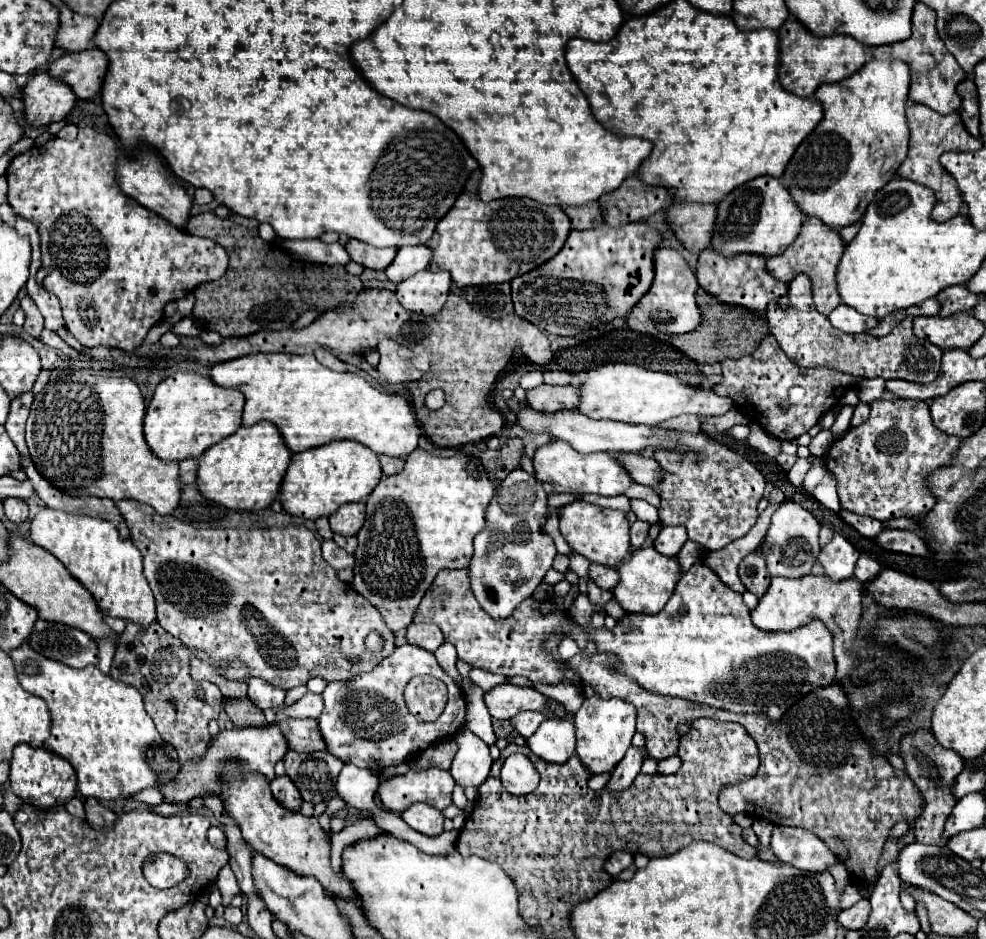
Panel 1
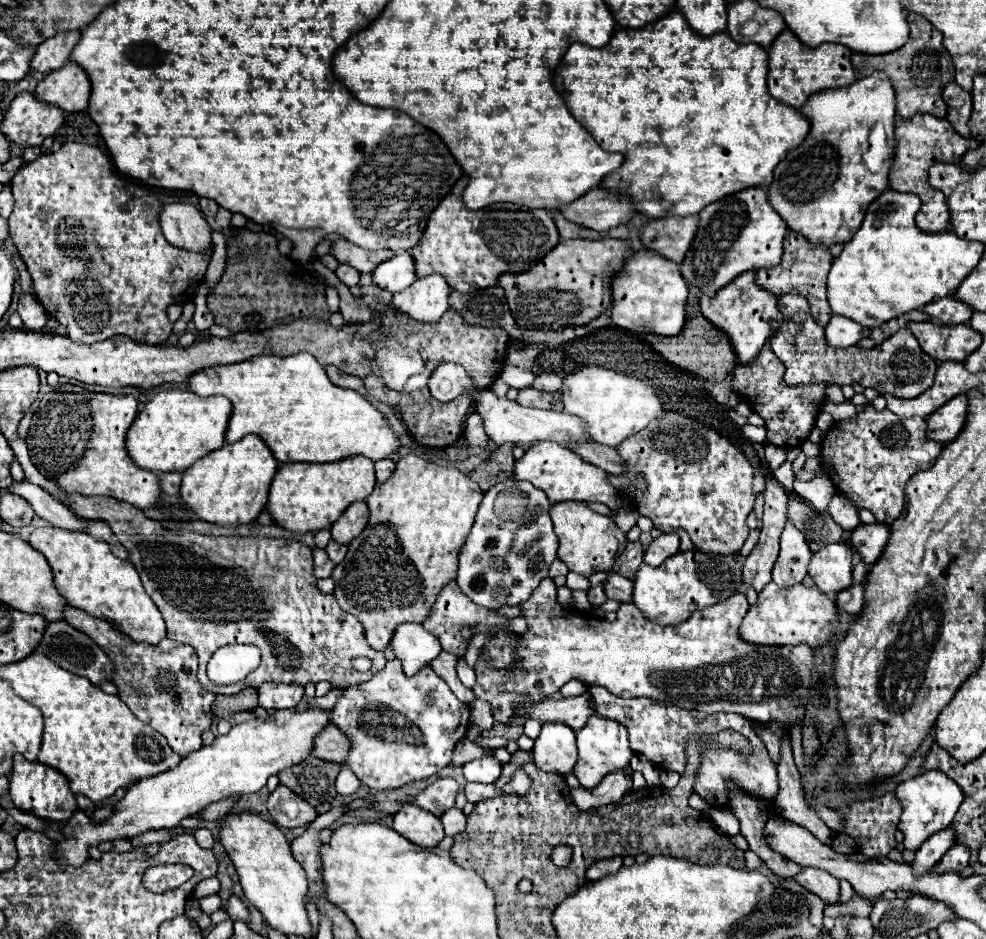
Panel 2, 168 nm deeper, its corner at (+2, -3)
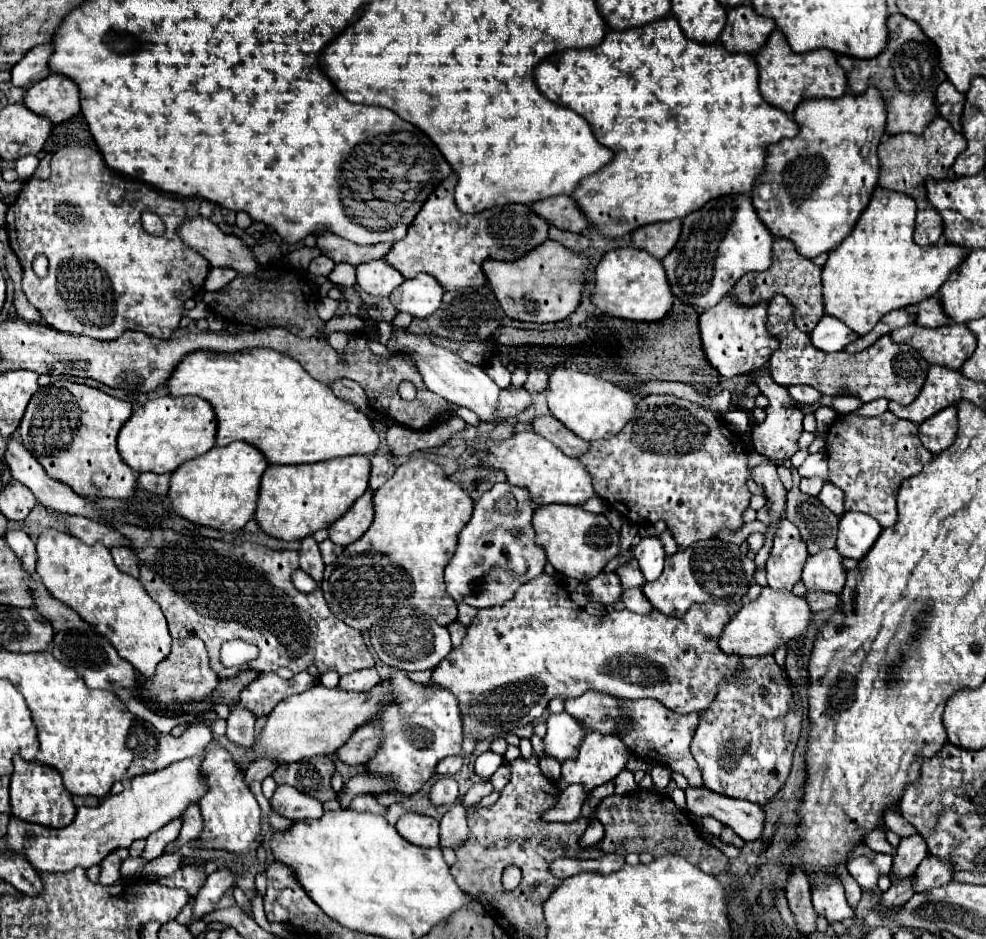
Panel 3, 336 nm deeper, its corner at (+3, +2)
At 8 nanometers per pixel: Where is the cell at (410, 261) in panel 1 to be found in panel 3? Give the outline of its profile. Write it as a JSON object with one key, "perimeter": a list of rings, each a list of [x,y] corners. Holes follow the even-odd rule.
{"perimeter":[[[385,259],[369,261],[357,267],[357,285],[361,283],[361,289],[375,297],[387,297],[403,281],[403,275]]]}

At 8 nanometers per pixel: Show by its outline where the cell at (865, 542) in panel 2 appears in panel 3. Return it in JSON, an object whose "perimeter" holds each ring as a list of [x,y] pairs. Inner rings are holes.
{"perimeter":[[[845,513],[839,521],[837,549],[843,557],[863,559],[881,533],[881,525],[865,513]]]}

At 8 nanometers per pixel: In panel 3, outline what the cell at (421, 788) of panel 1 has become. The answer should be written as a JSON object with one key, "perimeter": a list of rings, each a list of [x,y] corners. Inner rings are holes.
{"perimeter":[[[451,775],[437,779],[429,791],[429,801],[433,805],[453,805],[457,797],[459,797],[459,785]]]}

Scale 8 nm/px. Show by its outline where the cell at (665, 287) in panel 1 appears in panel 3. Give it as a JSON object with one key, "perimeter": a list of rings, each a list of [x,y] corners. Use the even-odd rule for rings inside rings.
{"perimeter":[[[623,247],[605,253],[595,269],[595,293],[591,301],[611,317],[629,321],[659,321],[673,307],[673,297],[675,295],[669,291],[669,281],[665,279],[661,261],[637,247]]]}

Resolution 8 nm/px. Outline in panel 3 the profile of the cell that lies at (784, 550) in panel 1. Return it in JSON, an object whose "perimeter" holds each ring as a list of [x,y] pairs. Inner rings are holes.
{"perimeter":[[[781,519],[779,531],[773,539],[771,555],[767,559],[769,587],[791,591],[793,585],[801,579],[807,557],[809,553],[799,535],[799,529],[791,521]]]}

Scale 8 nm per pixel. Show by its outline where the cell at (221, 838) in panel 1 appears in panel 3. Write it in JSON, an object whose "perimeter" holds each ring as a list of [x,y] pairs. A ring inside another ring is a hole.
{"perimeter":[[[191,805],[183,813],[183,827],[181,827],[179,837],[175,839],[175,845],[181,847],[185,843],[191,843],[191,841],[199,839],[201,831],[203,831],[203,819],[201,819],[201,813],[199,813],[199,805]]]}

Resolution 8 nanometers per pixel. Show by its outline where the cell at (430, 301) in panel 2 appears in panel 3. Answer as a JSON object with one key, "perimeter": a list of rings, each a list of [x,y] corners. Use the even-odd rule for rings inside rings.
{"perimeter":[[[419,273],[417,277],[403,281],[389,295],[397,311],[409,313],[419,319],[433,315],[433,311],[437,311],[437,307],[441,305],[441,297],[443,297],[443,287],[429,273]]]}

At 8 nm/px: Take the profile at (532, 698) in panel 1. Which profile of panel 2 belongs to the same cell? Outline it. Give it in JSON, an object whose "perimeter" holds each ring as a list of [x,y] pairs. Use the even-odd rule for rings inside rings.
{"perimeter":[[[586,692],[576,698],[546,698],[538,704],[526,704],[526,708],[518,708],[520,718],[538,718],[542,722],[566,722],[574,732],[582,730],[590,716],[594,716],[594,700]]]}

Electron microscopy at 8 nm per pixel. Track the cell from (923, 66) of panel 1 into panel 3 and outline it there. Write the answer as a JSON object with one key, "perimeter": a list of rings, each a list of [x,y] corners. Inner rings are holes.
{"perimeter":[[[893,13],[889,17],[889,33],[891,33],[889,43],[881,51],[881,55],[873,59],[855,59],[847,55],[839,55],[837,61],[845,69],[853,93],[863,93],[869,85],[875,85],[881,91],[887,105],[889,135],[897,135],[905,131],[921,135],[921,131],[925,131],[931,119],[939,115],[935,103],[935,91],[947,79],[947,75],[941,69],[939,51],[935,43],[921,31],[921,27],[913,19],[901,13]]]}

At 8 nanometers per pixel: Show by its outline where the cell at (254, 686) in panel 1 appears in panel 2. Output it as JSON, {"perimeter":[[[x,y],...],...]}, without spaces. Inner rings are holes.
{"perimeter":[[[268,682],[258,688],[258,706],[266,708],[266,710],[294,708],[300,704],[302,696],[304,696],[304,686]]]}

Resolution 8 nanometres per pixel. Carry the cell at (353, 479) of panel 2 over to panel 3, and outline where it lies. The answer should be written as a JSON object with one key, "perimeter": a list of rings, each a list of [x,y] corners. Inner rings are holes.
{"perimeter":[[[365,455],[339,457],[313,465],[269,465],[261,479],[255,519],[271,537],[293,541],[327,529],[369,489],[371,461]]]}

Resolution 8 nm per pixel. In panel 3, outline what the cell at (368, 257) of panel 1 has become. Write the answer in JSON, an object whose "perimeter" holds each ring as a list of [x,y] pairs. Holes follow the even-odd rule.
{"perimeter":[[[327,231],[317,235],[317,247],[323,251],[323,255],[333,259],[335,263],[351,263],[351,265],[361,265],[373,259],[383,259],[391,249],[389,243],[357,245]]]}

